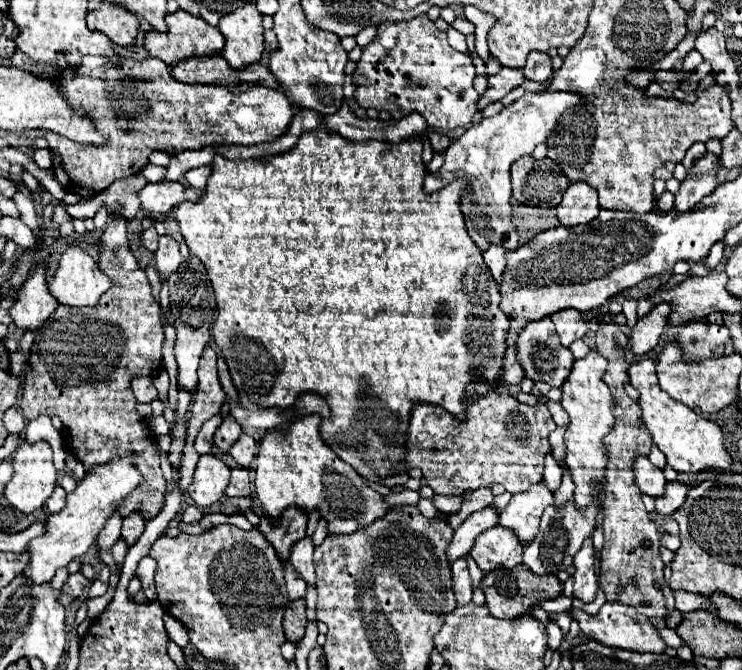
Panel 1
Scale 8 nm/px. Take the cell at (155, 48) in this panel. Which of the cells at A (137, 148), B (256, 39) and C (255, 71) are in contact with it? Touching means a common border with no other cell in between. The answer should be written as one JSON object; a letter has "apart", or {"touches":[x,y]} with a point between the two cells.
{"A":{"touches":[161,60]},"B":{"touches":[224,38]},"C":{"touches":[196,57]}}

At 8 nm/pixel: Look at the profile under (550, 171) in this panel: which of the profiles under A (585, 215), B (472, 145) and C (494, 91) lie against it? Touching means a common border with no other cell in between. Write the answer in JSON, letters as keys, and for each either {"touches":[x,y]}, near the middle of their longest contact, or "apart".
{"A":{"touches":[563,195]},"B":{"touches":[510,176]},"C":"apart"}

